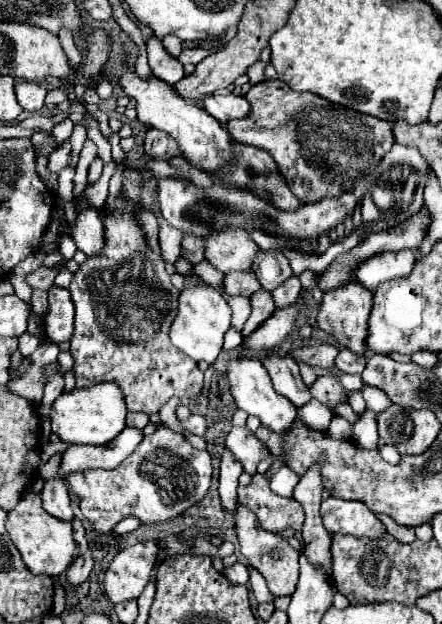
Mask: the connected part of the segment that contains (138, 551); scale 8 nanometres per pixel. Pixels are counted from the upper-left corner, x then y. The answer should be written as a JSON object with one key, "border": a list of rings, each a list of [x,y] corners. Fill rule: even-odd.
{"border":[[[139,542],[135,546],[123,548],[105,570],[103,590],[109,602],[135,600],[149,582],[149,574],[157,560],[155,542]]]}

